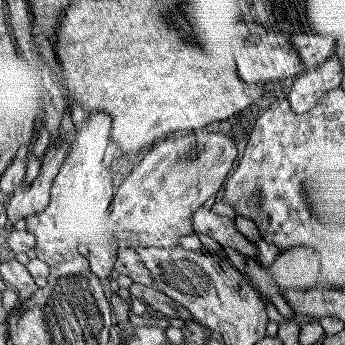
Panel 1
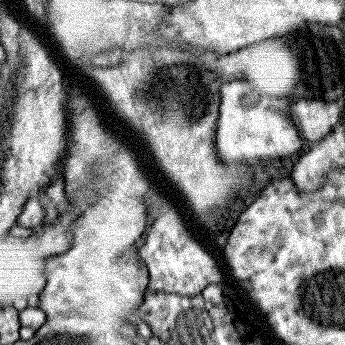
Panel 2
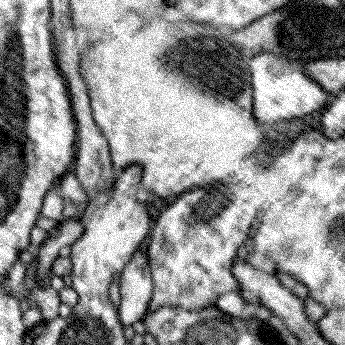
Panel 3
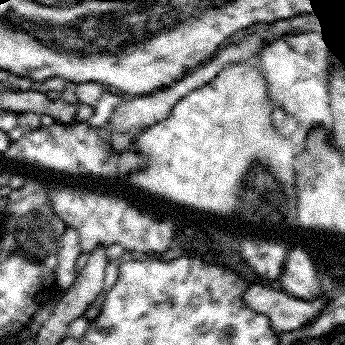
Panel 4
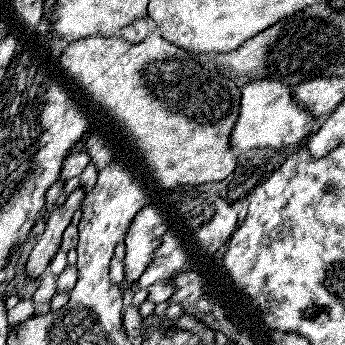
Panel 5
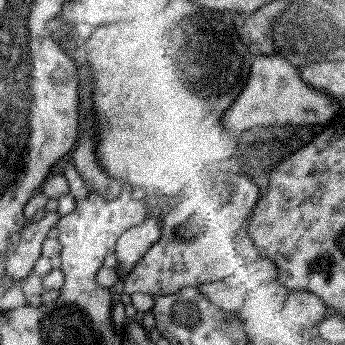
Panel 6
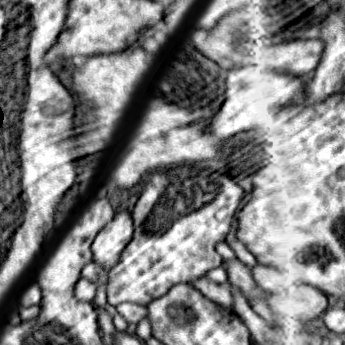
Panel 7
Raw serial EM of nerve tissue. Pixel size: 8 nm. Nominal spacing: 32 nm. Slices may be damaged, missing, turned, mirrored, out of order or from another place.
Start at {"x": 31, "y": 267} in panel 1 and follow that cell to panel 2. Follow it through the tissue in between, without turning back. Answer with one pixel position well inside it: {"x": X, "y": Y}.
{"x": 33, "y": 317}

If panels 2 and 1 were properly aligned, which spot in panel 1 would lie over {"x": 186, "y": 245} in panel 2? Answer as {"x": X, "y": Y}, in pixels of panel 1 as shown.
{"x": 152, "y": 202}

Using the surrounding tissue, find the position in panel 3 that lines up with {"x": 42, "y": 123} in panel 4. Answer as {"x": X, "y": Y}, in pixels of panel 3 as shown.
{"x": 68, "y": 255}

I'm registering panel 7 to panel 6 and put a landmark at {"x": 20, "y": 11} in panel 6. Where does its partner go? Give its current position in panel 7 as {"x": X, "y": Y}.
{"x": 20, "y": 43}

